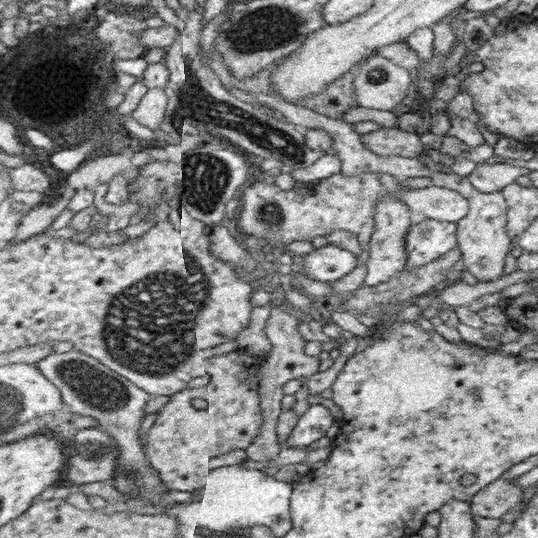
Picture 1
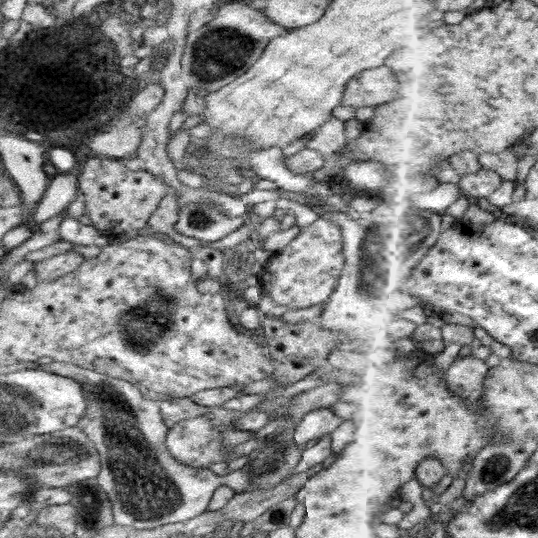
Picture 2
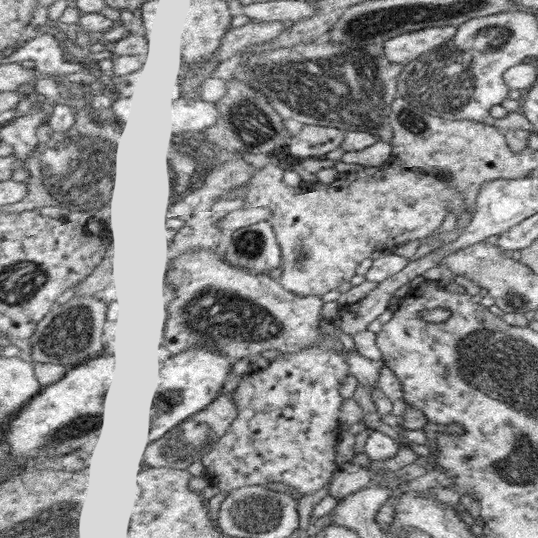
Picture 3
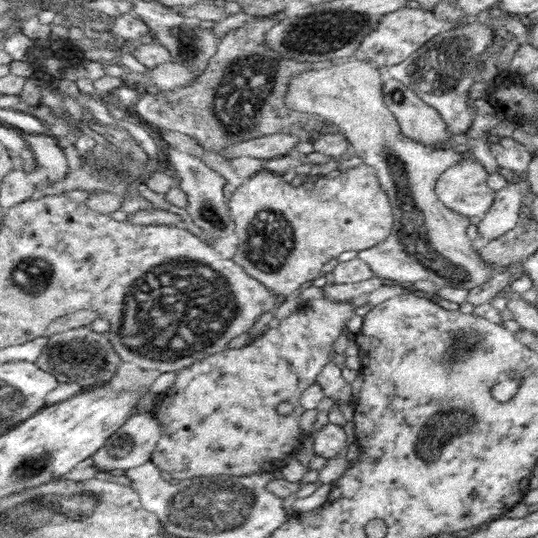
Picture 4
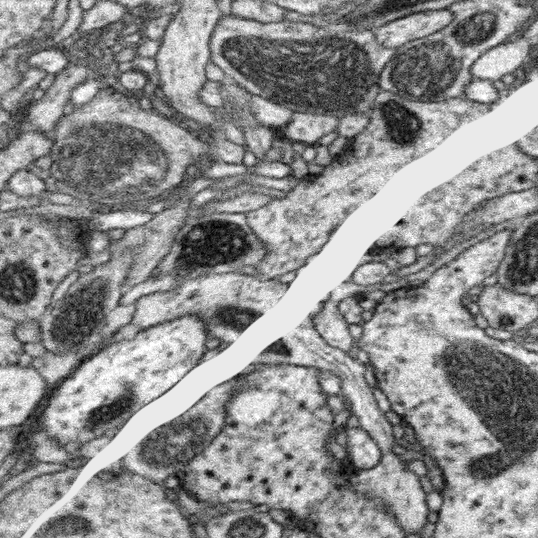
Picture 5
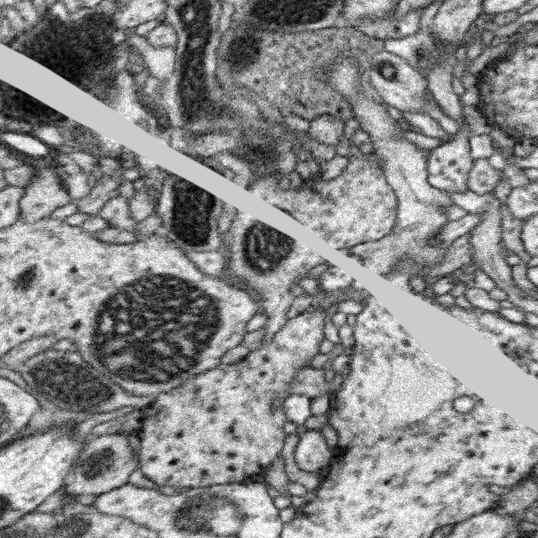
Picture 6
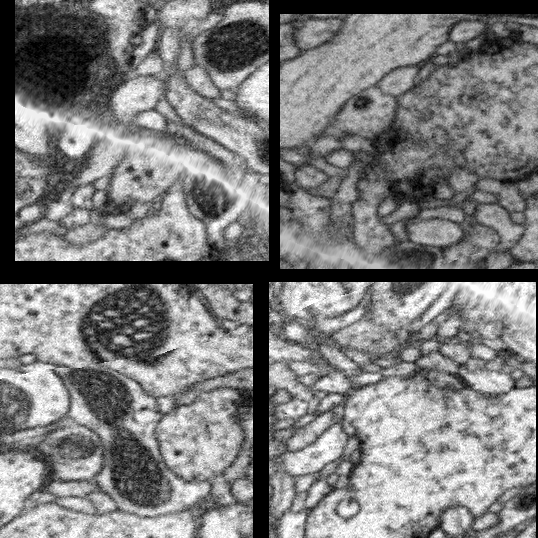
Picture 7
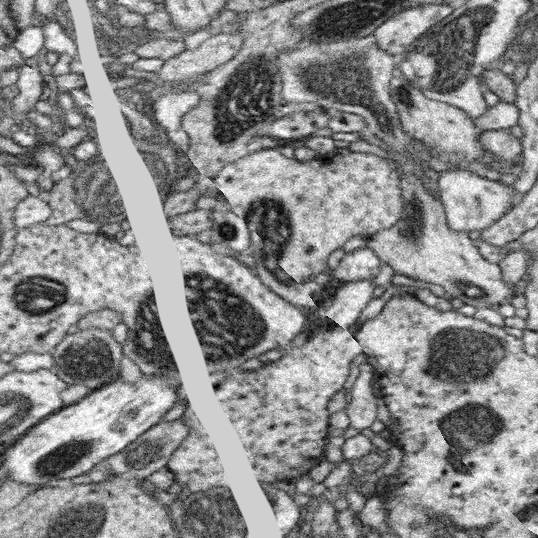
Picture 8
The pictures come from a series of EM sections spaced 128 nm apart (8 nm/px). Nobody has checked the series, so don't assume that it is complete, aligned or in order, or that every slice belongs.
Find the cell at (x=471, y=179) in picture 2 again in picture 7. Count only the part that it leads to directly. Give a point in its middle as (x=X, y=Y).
(x=533, y=246)

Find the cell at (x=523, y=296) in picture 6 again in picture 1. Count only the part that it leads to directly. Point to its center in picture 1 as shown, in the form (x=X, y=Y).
(x=483, y=235)

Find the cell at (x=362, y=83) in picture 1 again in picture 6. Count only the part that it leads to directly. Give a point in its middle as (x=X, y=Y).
(x=396, y=81)

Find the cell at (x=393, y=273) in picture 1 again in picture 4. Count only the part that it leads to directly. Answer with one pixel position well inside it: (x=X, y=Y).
(x=427, y=438)

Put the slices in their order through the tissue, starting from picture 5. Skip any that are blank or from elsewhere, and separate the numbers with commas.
5, 3, 8, 4, 6, 1, 7, 2

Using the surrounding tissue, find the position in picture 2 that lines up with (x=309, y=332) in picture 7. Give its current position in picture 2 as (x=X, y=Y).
(x=290, y=313)

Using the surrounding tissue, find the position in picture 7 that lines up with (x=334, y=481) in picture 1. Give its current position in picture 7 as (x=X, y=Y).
(x=348, y=506)

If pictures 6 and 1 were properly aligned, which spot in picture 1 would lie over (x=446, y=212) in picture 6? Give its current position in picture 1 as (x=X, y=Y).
(x=448, y=211)

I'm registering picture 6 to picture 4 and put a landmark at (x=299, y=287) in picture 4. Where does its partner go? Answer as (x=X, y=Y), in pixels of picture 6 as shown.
(x=294, y=294)

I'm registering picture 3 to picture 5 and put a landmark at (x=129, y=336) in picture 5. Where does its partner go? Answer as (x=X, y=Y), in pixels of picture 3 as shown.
(x=172, y=345)

